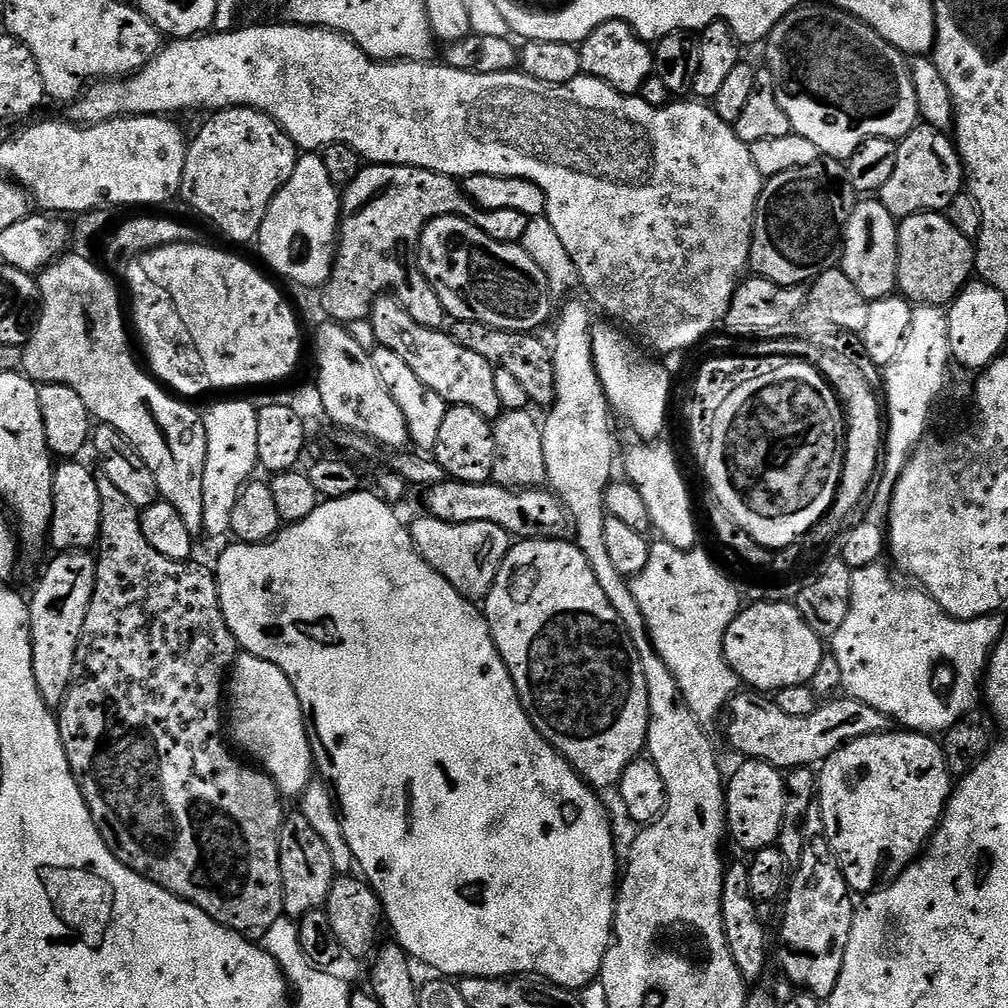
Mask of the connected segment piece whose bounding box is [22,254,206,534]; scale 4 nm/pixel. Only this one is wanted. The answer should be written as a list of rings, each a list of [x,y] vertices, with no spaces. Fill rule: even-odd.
[[[65,254],[39,273],[40,321],[36,329],[31,329],[28,343],[23,345],[22,371],[29,380],[35,380],[37,385],[65,384],[70,386],[70,390],[75,390],[78,398],[86,402],[89,416],[122,433],[130,446],[134,446],[138,458],[150,466],[150,474],[154,474],[154,482],[158,482],[162,499],[170,502],[178,514],[182,514],[186,530],[193,534],[203,533],[202,474],[206,470],[206,430],[201,413],[196,413],[188,405],[191,403],[169,394],[147,371],[144,373],[136,365],[132,348],[128,345],[128,332],[124,329],[126,312],[120,309],[120,292],[112,285],[111,278],[107,276],[109,273],[97,264],[88,256]]]

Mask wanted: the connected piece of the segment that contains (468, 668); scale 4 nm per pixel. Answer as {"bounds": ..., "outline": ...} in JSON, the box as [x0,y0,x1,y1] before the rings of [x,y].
{"bounds":[214,490,618,990],"outline":[[[361,490],[350,494],[346,498],[337,500],[324,500],[310,514],[308,518],[302,518],[302,522],[289,524],[281,527],[280,531],[267,540],[265,544],[245,544],[243,542],[232,542],[232,545],[217,558],[214,563],[214,575],[222,614],[226,618],[226,626],[234,634],[237,645],[243,651],[254,654],[258,658],[266,658],[266,662],[274,662],[286,678],[290,678],[290,686],[294,686],[294,694],[298,694],[298,702],[302,706],[302,714],[308,725],[310,739],[312,742],[312,759],[319,775],[330,785],[334,799],[338,805],[342,830],[346,834],[346,842],[352,851],[352,858],[355,867],[362,873],[363,879],[376,891],[380,897],[380,907],[386,917],[386,924],[392,927],[395,943],[399,944],[413,961],[421,960],[428,968],[433,968],[433,973],[444,978],[463,978],[465,976],[481,976],[491,980],[503,980],[505,978],[519,978],[522,976],[539,976],[541,980],[549,980],[557,988],[569,990],[581,990],[588,983],[595,981],[600,975],[600,967],[604,956],[608,953],[608,946],[612,942],[612,919],[616,916],[616,894],[618,891],[618,864],[616,868],[616,844],[612,841],[612,824],[608,821],[608,812],[604,804],[599,800],[597,793],[581,780],[578,773],[572,769],[572,764],[538,734],[538,730],[530,722],[526,710],[516,693],[514,682],[510,678],[510,672],[506,662],[498,654],[498,650],[492,641],[490,626],[486,622],[483,611],[473,601],[467,600],[438,570],[434,570],[420,556],[420,552],[414,546],[412,534],[407,523],[396,517],[397,509],[383,500],[375,491]]]}

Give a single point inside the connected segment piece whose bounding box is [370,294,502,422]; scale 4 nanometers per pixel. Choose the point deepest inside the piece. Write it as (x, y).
(462, 378)

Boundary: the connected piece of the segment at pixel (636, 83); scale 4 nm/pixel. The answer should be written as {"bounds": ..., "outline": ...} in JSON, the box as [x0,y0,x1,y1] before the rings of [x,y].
{"bounds":[578,20,654,96],"outline":[[[621,20],[602,22],[602,26],[598,26],[585,40],[581,40],[578,47],[581,73],[606,82],[623,96],[637,95],[642,82],[646,82],[646,78],[654,74],[653,49],[649,41],[642,39],[630,25]]]}

